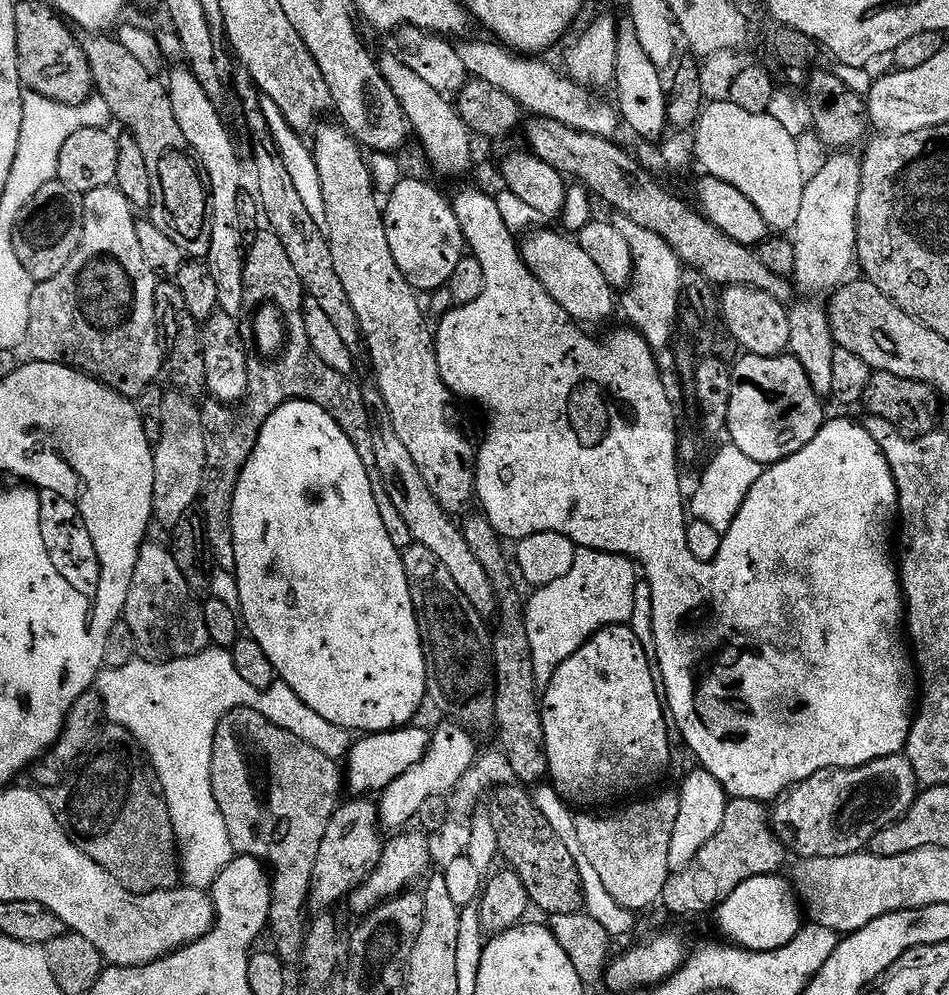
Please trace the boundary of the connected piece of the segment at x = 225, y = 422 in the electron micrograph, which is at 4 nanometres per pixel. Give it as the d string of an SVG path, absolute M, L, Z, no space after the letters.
M260 230L256 237L247 245L246 255L244 258L244 306L248 310L256 310L263 305L272 305L280 312L281 316L288 325L286 328L286 351L283 353L284 356L284 368L257 368L253 367L249 374L249 386L248 391L250 395L243 401L242 407L244 409L241 412L235 412L236 408L229 406L227 403L220 403L219 400L208 398L207 401L203 401L200 413L202 414L202 426L204 427L204 433L206 434L206 470L204 471L204 477L202 478L202 490L200 491L200 499L198 501L199 511L202 513L204 521L205 534L208 537L208 546L211 555L216 555L216 564L219 567L226 569L228 572L235 573L236 571L236 559L234 558L234 534L232 533L232 503L234 502L234 490L238 486L238 478L242 474L242 470L246 466L246 462L250 458L250 454L254 450L254 446L258 442L260 437L260 428L266 422L266 418L270 418L270 414L274 414L274 410L278 410L278 406L282 406L286 402L291 400L305 400L306 402L314 402L318 406L322 406L322 410L326 410L326 414L330 414L330 418L334 418L334 422L338 422L338 426L342 426L342 430L346 434L346 438L350 438L350 442L354 442L354 450L358 450L358 455L362 457L362 462L367 466L369 470L375 469L376 463L374 462L374 438L372 437L372 420L368 416L368 410L366 408L366 402L364 401L364 390L363 387L358 383L355 384L355 379L343 376L336 370L332 370L326 366L324 362L315 356L314 350L311 348L309 335L306 334L306 326L304 325L304 301L306 299L306 293L302 286L302 278L298 278L298 273L294 270L294 266L290 263L290 258L286 258L286 250L282 246L282 242L278 242L278 238L274 235L271 230Z

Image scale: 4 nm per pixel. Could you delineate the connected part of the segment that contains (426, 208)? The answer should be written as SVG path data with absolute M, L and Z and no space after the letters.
M404 178L398 186L394 186L392 192L387 193L382 211L386 238L390 242L390 254L394 254L394 262L398 262L398 270L402 270L406 282L410 282L410 286L420 294L431 294L445 287L458 267L458 262L466 255L464 235L458 226L458 218L454 214L449 197L444 197L434 185L427 184L424 180Z

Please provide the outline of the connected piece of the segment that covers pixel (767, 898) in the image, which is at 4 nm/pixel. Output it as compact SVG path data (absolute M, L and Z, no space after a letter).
M777 874L750 878L715 909L716 928L727 943L748 952L773 952L789 944L800 933L802 905L795 887L782 877Z

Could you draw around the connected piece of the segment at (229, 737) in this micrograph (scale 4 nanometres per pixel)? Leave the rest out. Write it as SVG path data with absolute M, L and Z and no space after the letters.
M236 708L228 712L218 722L218 730L214 734L214 754L210 766L212 775L212 789L214 790L214 802L218 802L218 810L222 810L222 818L226 818L226 831L230 834L233 853L241 856L253 856L254 859L263 862L270 869L270 879L273 893L277 897L285 896L288 900L296 900L307 897L312 888L312 875L314 874L314 858L318 858L318 846L322 846L322 837L326 835L326 826L330 826L330 818L336 813L342 803L342 768L337 761L326 758L314 750L314 746L302 742L302 738L294 738L290 730L282 730L280 724L270 722L270 718L262 718L258 710L253 708Z

